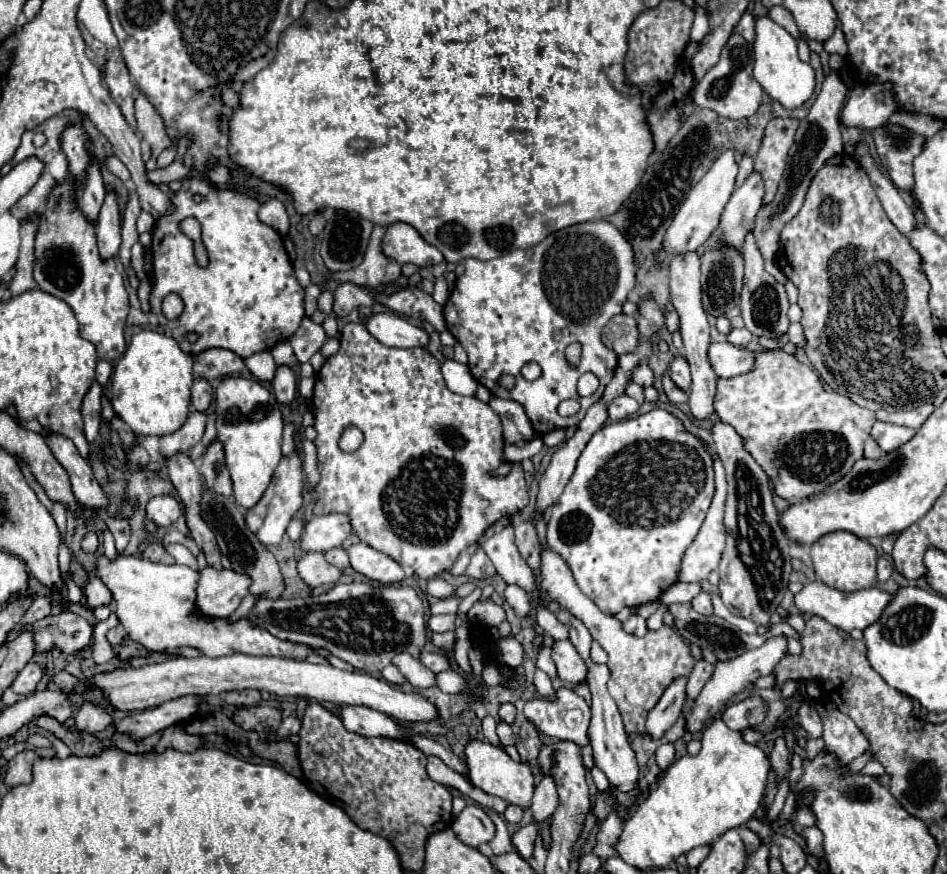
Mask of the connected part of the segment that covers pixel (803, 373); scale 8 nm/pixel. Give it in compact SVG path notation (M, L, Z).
M756 350L756 360L754 360L754 368L752 372L746 372L746 374L740 374L740 376L734 376L734 378L718 378L716 380L716 400L714 400L714 408L716 408L716 416L730 424L738 436L744 440L744 448L752 454L752 458L762 466L762 470L770 476L770 480L774 482L774 494L784 498L784 500L800 500L800 498L806 498L806 496L812 496L814 492L820 492L824 490L828 484L840 480L852 466L856 460L862 458L862 452L864 452L864 440L868 438L870 430L872 430L872 424L876 422L876 416L872 410L868 408L862 408L858 404L854 404L848 396L840 396L838 392L834 390L824 390L824 382L820 380L820 374L804 364L800 364L794 356L786 354L784 350Z

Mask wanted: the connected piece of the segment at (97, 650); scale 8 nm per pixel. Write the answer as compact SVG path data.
M110 614L108 620L104 622L98 622L94 626L94 648L92 648L92 658L96 664L102 664L102 662L108 662L114 658L114 652L112 652L112 646L110 642L106 640L106 632L110 628L114 628L118 624L118 618L114 614Z

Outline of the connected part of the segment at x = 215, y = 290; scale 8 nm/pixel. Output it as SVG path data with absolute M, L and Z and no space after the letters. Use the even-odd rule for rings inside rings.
M196 178L184 180L184 186L172 196L172 202L176 206L176 212L160 218L152 232L152 258L154 258L156 284L150 294L150 304L152 304L152 314L156 314L160 326L170 330L170 336L188 354L200 354L210 348L224 348L224 350L232 350L240 358L248 358L256 352L270 350L282 340L288 340L292 332L296 332L296 328L300 326L300 320L304 318L304 288L298 284L294 276L294 270L284 250L280 234L272 226L266 226L258 220L256 212L260 208L260 202L240 192L216 190L210 182L196 180ZM196 194L204 196L202 202L194 202ZM188 216L196 218L202 226L202 242L210 258L206 268L200 268L196 264L194 244L180 230L180 222ZM170 292L176 292L184 300L184 312L178 320L166 320L160 308L162 298ZM184 330L196 332L198 340L190 344L184 338Z

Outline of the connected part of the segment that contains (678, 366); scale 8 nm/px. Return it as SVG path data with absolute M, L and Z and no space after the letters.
M676 356L672 360L672 364L670 364L670 378L672 378L672 382L680 390L688 392L688 388L690 388L690 366L688 366L688 362L682 356Z

